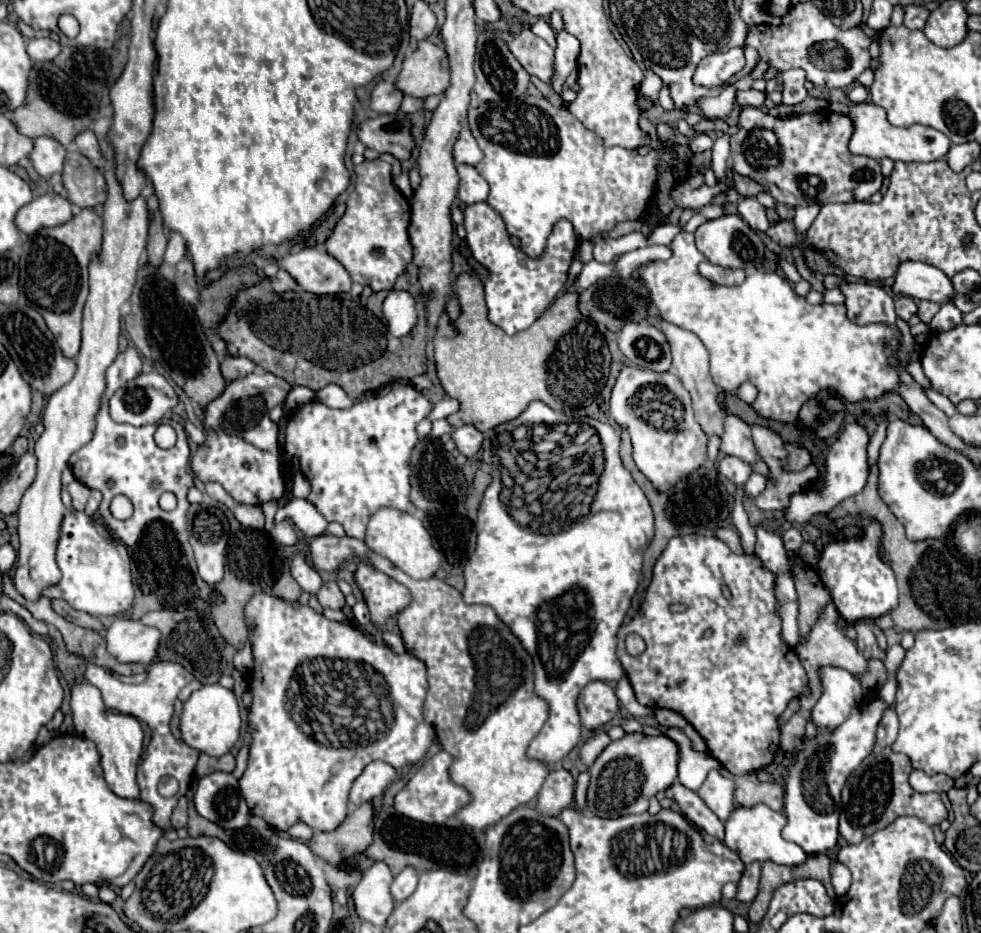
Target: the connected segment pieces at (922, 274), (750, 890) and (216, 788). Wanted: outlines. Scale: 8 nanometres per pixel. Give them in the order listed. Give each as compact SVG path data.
M902 262L896 272L894 292L918 300L932 300L936 304L946 304L956 296L952 280L938 268L924 262Z
M752 862L750 866L746 866L746 870L738 882L736 900L752 902L758 894L758 882L760 882L760 862Z
M226 772L202 776L194 804L200 816L222 828L244 828L250 820L250 808L238 788L238 780Z

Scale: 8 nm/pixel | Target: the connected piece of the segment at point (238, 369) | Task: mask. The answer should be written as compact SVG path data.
M228 356L224 362L222 362L222 374L228 382L240 378L240 376L248 376L256 370L256 364L248 358L238 358L238 356Z

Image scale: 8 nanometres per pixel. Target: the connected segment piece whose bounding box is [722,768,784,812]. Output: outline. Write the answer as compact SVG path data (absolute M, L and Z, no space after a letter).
M726 768L722 774L736 782L736 802L744 808L752 808L756 804L768 804L772 810L780 812L784 808L784 788L774 782L758 782L756 774L734 776Z

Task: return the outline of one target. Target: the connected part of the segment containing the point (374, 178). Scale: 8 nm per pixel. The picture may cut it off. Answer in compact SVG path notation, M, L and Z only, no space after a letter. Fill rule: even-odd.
M364 160L356 168L356 190L348 198L346 214L326 240L326 252L332 254L350 272L352 280L370 286L374 292L392 290L396 278L412 262L412 246L408 240L410 204L392 182L392 166L384 160Z

